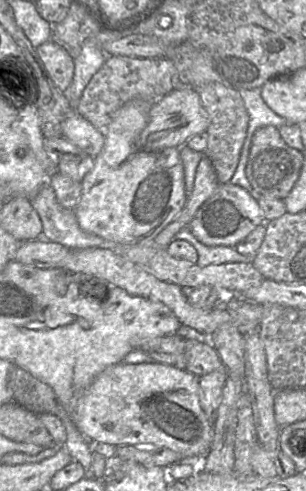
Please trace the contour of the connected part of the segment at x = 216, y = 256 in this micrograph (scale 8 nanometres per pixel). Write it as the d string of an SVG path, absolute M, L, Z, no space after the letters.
M188 227L181 229L173 240L185 240L197 251L196 265L206 267L209 265L220 265L233 262L251 262L253 257L242 255L232 246L207 246L198 241Z

